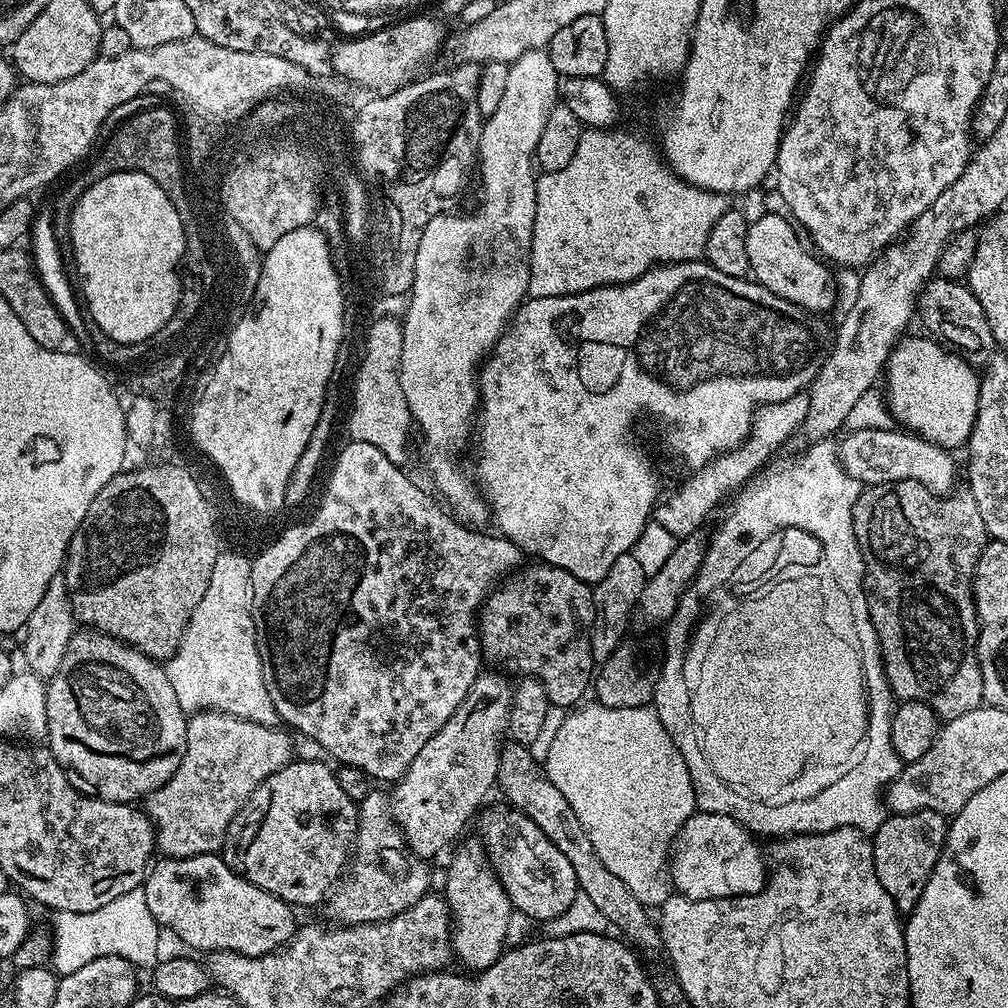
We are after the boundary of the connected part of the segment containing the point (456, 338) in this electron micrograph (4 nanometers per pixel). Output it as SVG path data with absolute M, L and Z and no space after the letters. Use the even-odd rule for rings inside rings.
M531 48L530 51L522 54L520 58L517 60L513 60L511 64L508 65L509 73L507 75L506 81L506 90L503 91L503 97L501 101L499 101L498 108L494 113L490 114L484 121L481 123L480 126L480 141L478 142L478 150L476 151L478 157L478 172L480 168L480 205L477 206L473 212L468 212L465 216L447 216L447 214L441 214L438 216L432 216L430 218L430 222L426 222L425 230L422 231L422 240L418 245L418 254L417 258L415 259L414 263L414 278L412 289L410 291L410 298L412 301L408 304L408 313L405 316L402 316L402 325L404 333L402 334L402 356L401 356L401 364L400 364L400 378L401 378L401 386L402 392L406 398L406 406L409 408L409 414L411 419L414 421L415 427L420 427L422 431L424 431L424 456L428 459L428 472L432 475L432 480L436 483L436 488L440 491L439 499L443 501L445 505L450 509L451 515L455 516L457 520L460 521L461 524L465 526L484 526L484 523L487 525L490 520L490 513L488 510L488 502L484 499L477 481L473 479L471 475L468 476L464 473L464 468L460 465L460 451L463 450L464 447L469 447L470 444L470 437L473 435L474 432L474 417L477 415L478 412L478 405L480 402L480 389L478 387L478 369L481 364L484 363L487 355L489 352L492 351L492 347L500 341L500 337L504 335L510 321L515 317L517 308L520 307L521 304L524 303L526 297L528 296L528 255L530 254L530 246L532 245L532 234L534 232L534 210L536 209L536 178L537 173L534 171L534 161L536 158L536 147L538 146L538 138L542 135L542 130L546 126L546 121L550 118L550 110L554 110L554 106L558 103L562 96L562 77L560 73L554 70L554 62L550 62L550 58L548 57L547 51L538 49L538 48Z

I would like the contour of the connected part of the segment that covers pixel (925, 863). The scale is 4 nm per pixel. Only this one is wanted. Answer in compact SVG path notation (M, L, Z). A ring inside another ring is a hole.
M922 810L910 814L892 814L884 819L882 826L871 837L874 854L874 870L878 874L878 882L882 882L882 890L890 894L900 914L914 910L918 898L922 898L922 890L926 890L926 882L934 870L944 848L944 839L948 836L949 821L942 814Z

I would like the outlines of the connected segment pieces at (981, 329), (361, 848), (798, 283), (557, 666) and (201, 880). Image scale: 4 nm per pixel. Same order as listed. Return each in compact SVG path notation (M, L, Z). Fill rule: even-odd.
M943 278L927 281L916 300L916 312L918 320L933 332L929 333L937 341L943 342L973 368L983 369L988 361L997 355L998 345L990 330L990 322L986 322L986 310L982 310L982 302L974 298L967 283Z
M370 790L366 794L366 798L362 798L358 802L358 815L360 825L356 831L355 855L351 857L350 863L347 865L346 875L333 887L326 900L328 916L332 919L329 921L340 926L377 924L383 920L389 920L398 914L407 912L410 906L417 904L430 892L430 888L428 888L429 865L411 852L405 844L404 833L392 821L389 797L385 793L383 796L382 793L376 792L376 790Z
M768 212L757 220L753 219L746 234L746 258L751 275L756 283L778 294L778 298L786 298L786 302L797 304L808 312L825 314L824 312L831 310L832 303L836 300L832 276L828 273L829 265L813 255L805 241L796 237L795 231L797 229L793 221L784 214L779 216L776 212Z
M532 562L529 568L521 567L489 591L478 613L478 635L483 659L487 663L489 660L492 666L508 664L509 673L520 672L521 677L533 676L542 682L542 686L546 686L549 705L556 707L557 704L563 710L579 705L585 699L584 691L587 688L589 691L594 680L590 634L596 603L592 600L592 594L590 585L558 566Z
M202 854L201 856L191 856L190 858L164 858L159 861L161 864L153 863L150 871L144 877L142 885L146 894L147 905L150 906L150 913L154 916L161 929L173 932L178 939L184 944L189 944L192 948L197 948L201 954L210 952L237 952L243 956L261 956L262 954L270 954L284 947L291 940L293 934L298 927L298 919L294 913L293 905L287 904L285 900L279 900L274 894L270 894L266 890L262 890L258 886L254 886L249 880L244 879L235 868L231 868L224 861L223 855L220 854Z

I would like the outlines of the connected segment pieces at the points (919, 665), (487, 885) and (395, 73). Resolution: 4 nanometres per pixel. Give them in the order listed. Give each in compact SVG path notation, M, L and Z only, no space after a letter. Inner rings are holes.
M899 480L889 484L869 484L863 489L852 507L854 522L854 538L858 542L858 550L864 563L864 578L868 593L868 613L876 631L878 655L884 662L884 677L888 680L888 688L897 701L917 700L930 706L937 717L945 721L958 718L958 714L970 714L970 710L981 707L985 703L982 690L982 670L976 657L976 639L980 626L976 623L976 603L972 597L972 575L976 569L978 558L990 537L982 522L982 514L978 514L978 502L974 494L967 490L953 490L947 494L937 494L928 489L925 484L916 480Z
M479 847L459 848L455 849L457 852L448 864L448 877L442 889L452 912L452 950L455 959L460 959L471 970L486 970L505 951L504 939L508 936L514 909L492 865L488 863L487 855Z
M422 14L413 15L411 18L404 18L398 22L389 23L387 26L376 31L370 31L365 35L353 35L351 38L341 39L340 45L331 49L332 58L332 71L337 77L343 78L345 81L350 82L354 80L358 84L362 84L364 87L369 88L372 94L383 94L386 92L393 92L398 90L403 84L410 84L414 79L414 73L412 71L416 68L416 63L419 60L427 58L431 52L436 52L445 47L446 44L446 31L439 24L439 19L431 20L428 16L418 16Z

